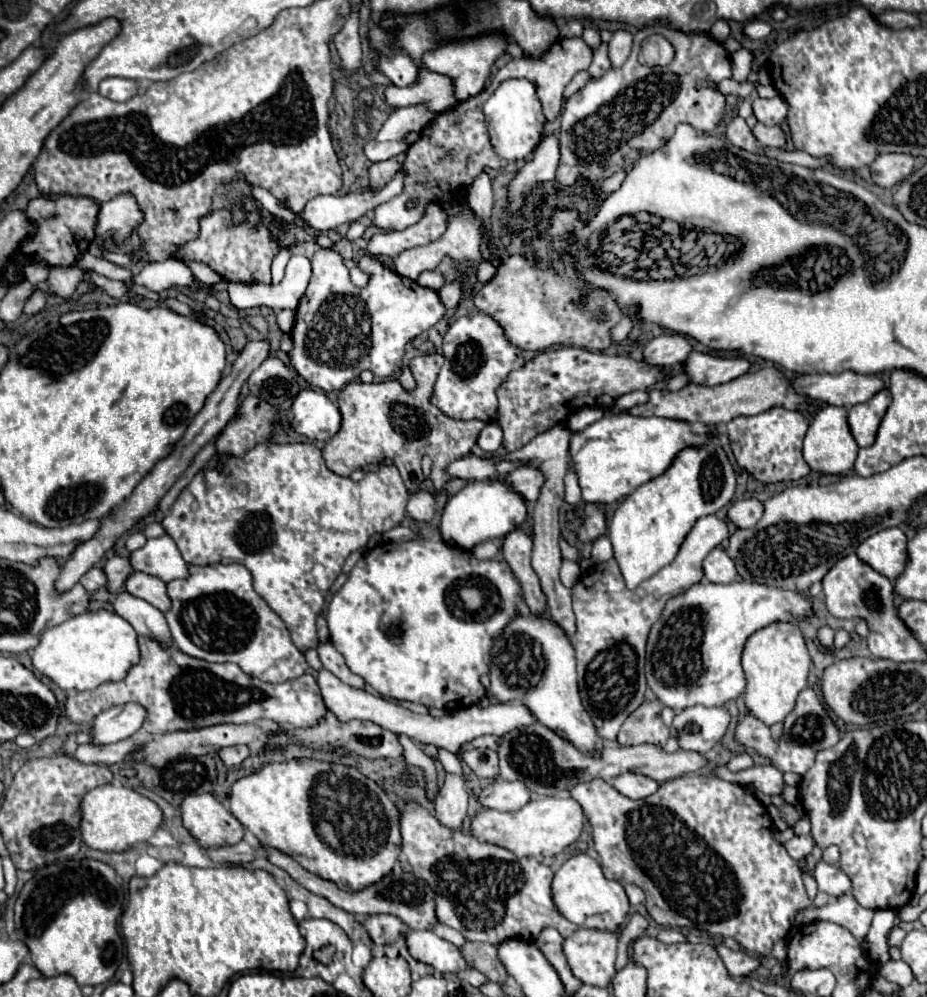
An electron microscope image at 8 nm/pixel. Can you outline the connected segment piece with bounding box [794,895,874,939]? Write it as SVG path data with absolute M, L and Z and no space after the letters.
M842 895L832 903L828 903L826 907L810 907L798 911L794 919L794 927L801 928L815 921L832 921L848 929L856 939L864 939L870 929L872 915L874 911L860 907L852 895Z

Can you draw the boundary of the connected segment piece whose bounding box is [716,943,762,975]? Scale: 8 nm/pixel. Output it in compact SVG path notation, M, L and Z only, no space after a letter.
M720 943L716 949L718 949L718 955L722 957L724 965L728 967L730 975L750 975L762 965L758 957L748 955L746 951L732 951L724 943Z

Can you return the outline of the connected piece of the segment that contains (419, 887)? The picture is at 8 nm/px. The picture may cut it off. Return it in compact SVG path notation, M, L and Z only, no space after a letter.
M266 849L266 857L268 857L270 863L282 867L302 887L306 887L308 891L312 891L316 895L326 897L332 905L336 905L336 907L340 907L340 909L344 909L344 911L348 911L348 913L352 913L356 917L376 915L376 913L388 913L388 915L394 915L394 917L402 919L412 929L430 929L432 923L436 921L436 915L434 915L434 897L430 893L430 887L418 875L414 875L414 873L402 873L402 875L390 873L382 881L378 881L378 883L374 883L374 885L370 885L370 887L366 887L362 891L342 891L342 889L336 887L336 883L316 877L314 873L306 871L292 857L288 857L286 853L282 853L278 849Z

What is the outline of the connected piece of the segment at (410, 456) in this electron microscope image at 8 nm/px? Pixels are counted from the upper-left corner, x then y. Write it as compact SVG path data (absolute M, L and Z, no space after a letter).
M438 353L420 355L410 361L416 387L406 391L400 381L390 379L382 383L348 383L338 395L338 409L342 413L340 431L324 445L322 457L326 467L338 475L348 477L354 469L372 465L382 459L392 459L410 493L420 489L422 469L420 461L424 455L432 457L432 483L440 489L450 475L444 471L446 465L458 457L470 453L486 421L458 421L444 415L430 399L434 383L438 379L444 357Z

